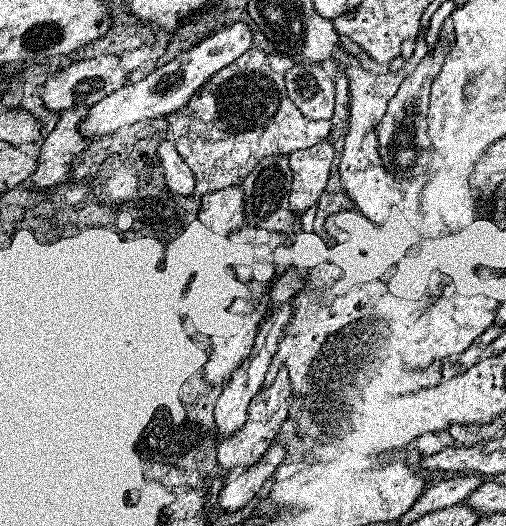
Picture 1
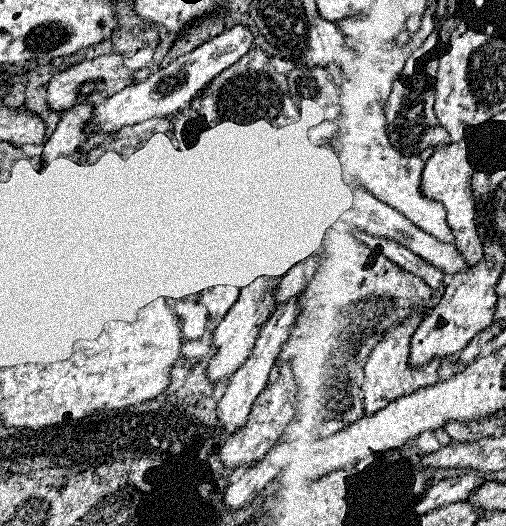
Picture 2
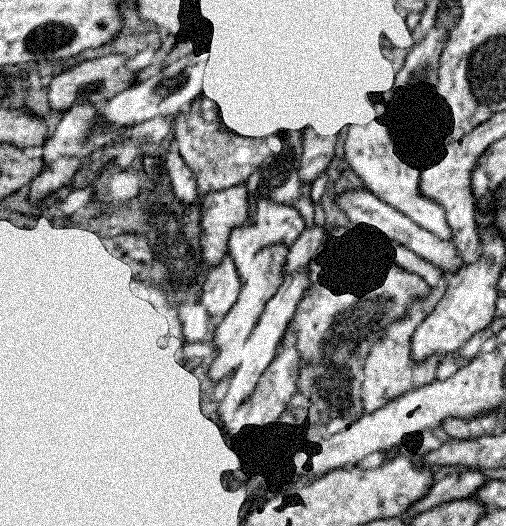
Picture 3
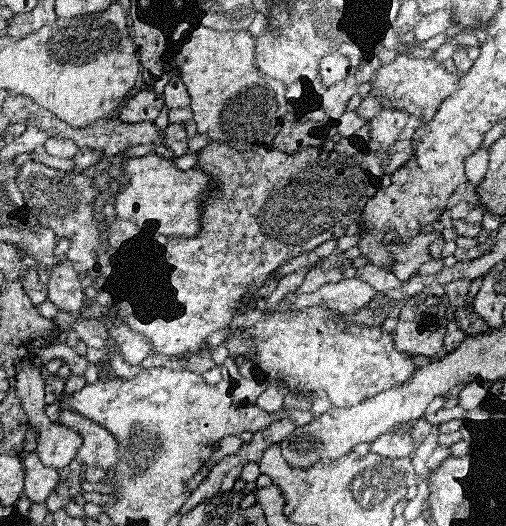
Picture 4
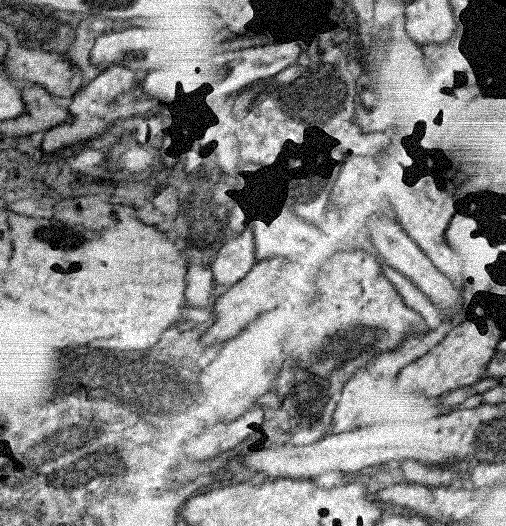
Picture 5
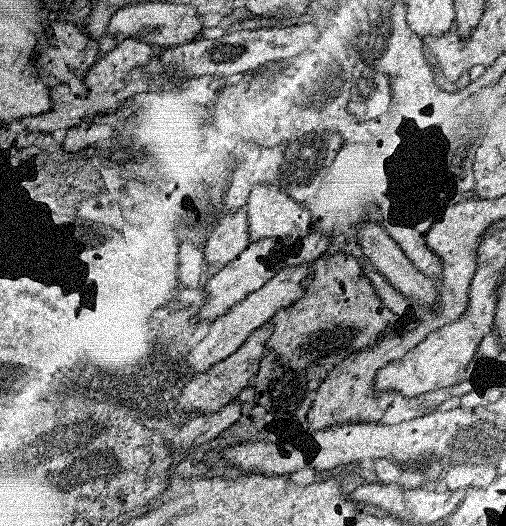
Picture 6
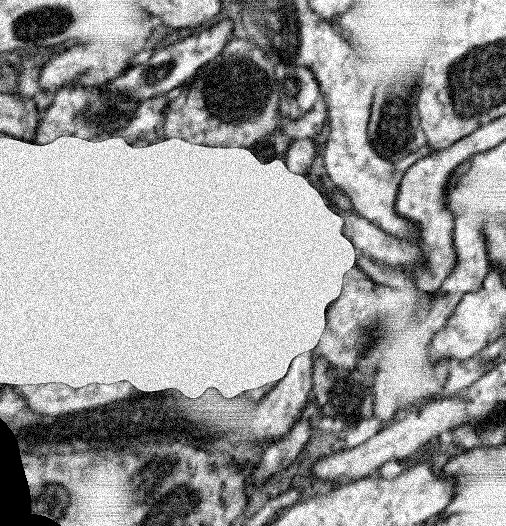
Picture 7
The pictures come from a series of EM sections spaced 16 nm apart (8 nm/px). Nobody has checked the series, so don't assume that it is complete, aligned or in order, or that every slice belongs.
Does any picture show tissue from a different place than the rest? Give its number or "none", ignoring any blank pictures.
4

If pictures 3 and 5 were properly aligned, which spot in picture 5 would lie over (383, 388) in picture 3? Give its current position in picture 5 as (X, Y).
(356, 414)

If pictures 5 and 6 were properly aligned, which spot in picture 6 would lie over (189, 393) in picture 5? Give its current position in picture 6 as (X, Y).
(174, 372)

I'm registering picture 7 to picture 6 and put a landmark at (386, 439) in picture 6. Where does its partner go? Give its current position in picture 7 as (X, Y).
(456, 409)

